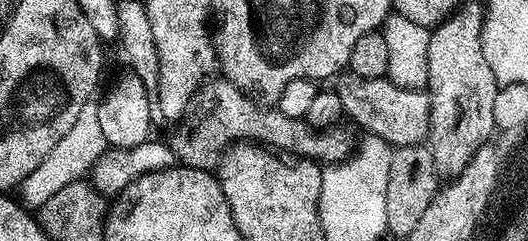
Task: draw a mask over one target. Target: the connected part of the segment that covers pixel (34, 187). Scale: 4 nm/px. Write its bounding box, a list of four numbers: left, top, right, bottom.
[18,102,108,210]

